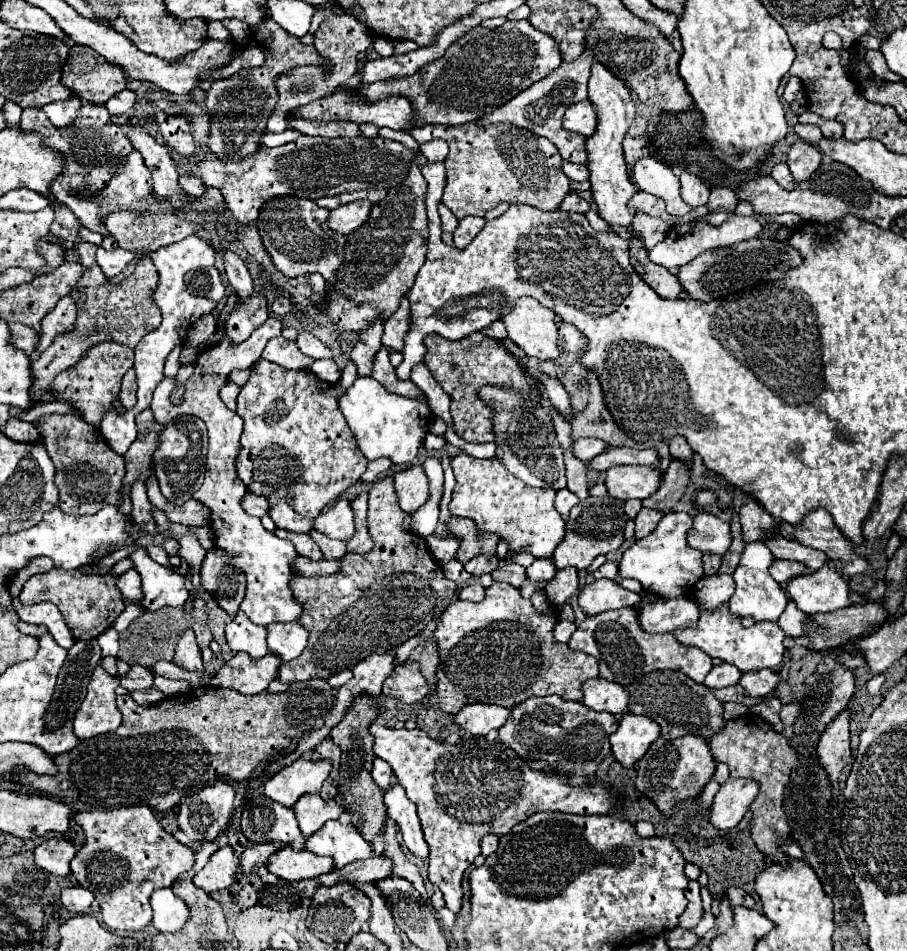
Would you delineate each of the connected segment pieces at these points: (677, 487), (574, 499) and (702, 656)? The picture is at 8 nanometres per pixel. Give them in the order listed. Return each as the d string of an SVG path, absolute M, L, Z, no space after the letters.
M672 458L668 470L664 472L664 480L660 488L646 500L642 500L642 506L666 512L678 504L678 500L684 496L688 484L692 480L692 472L688 464L680 464L680 460Z
M562 488L562 490L558 490L558 494L556 494L556 502L554 502L554 506L556 506L556 510L558 510L564 518L568 518L570 508L576 506L578 502L580 502L580 500L578 500L578 496L576 496L574 492L570 492L568 488Z
M618 608L618 610L608 610L604 614L588 616L572 634L568 646L572 650L580 650L594 656L600 664L600 676L604 680L622 686L632 684L632 680L638 680L640 676L652 670L664 670L664 668L680 670L686 676L690 676L694 682L704 682L706 674L712 668L712 658L706 652L680 644L674 632L670 634L644 632L644 628L640 628L636 608Z

